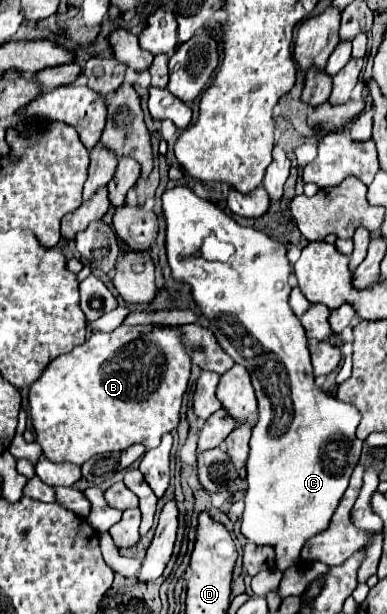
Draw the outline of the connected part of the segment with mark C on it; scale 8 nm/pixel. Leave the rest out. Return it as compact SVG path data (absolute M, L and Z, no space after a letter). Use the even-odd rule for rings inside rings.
M174 186L162 194L162 214L166 220L166 258L172 278L190 286L192 300L200 314L208 318L210 330L214 332L220 348L250 372L260 418L252 428L250 438L250 456L246 462L248 490L240 530L254 544L274 546L276 568L282 572L298 562L300 548L310 536L328 528L338 500L348 486L348 478L362 454L362 440L356 440L354 436L360 414L354 406L338 402L334 396L328 396L314 386L306 334L288 306L288 294L292 288L288 284L290 262L286 258L286 248L270 240L260 230L238 226L214 202L198 198L186 186ZM204 236L208 237L200 250L194 242L202 242ZM184 248L194 248L194 252L184 254Z

